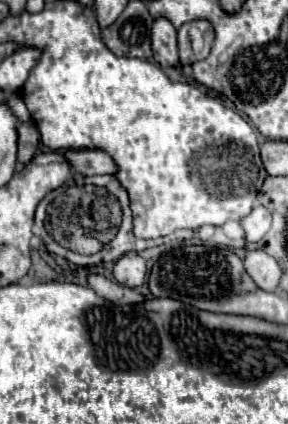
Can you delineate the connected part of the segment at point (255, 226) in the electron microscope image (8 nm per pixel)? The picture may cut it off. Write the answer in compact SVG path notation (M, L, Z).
M262 205L254 207L250 211L250 215L246 215L240 221L242 227L244 227L244 233L246 233L246 241L248 243L258 243L268 233L270 221L272 221L272 217L270 217L270 213L268 213L266 207L262 207Z

